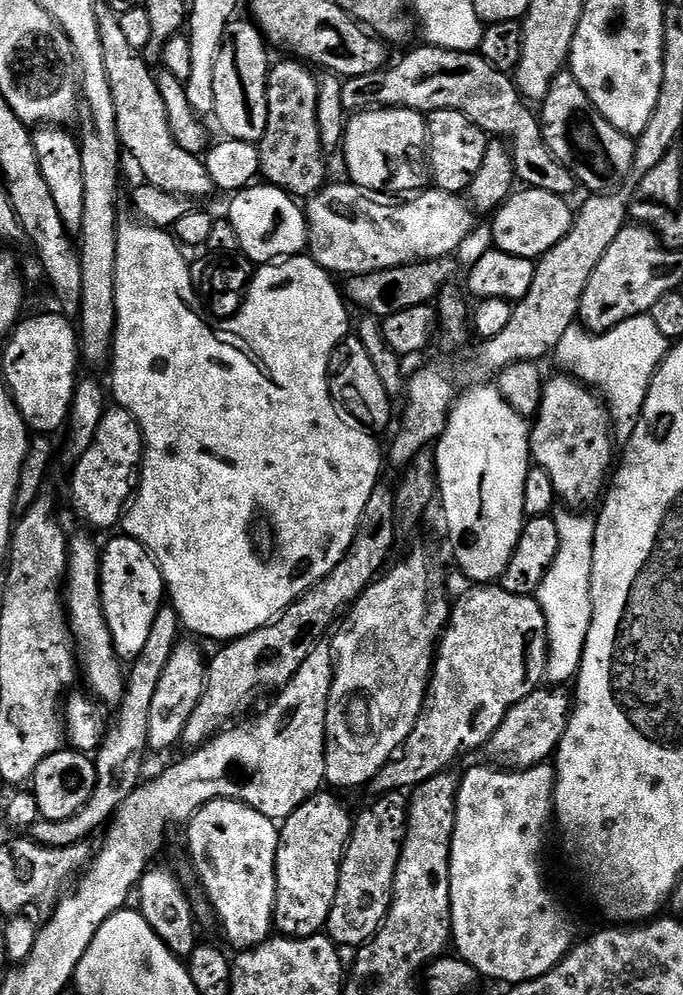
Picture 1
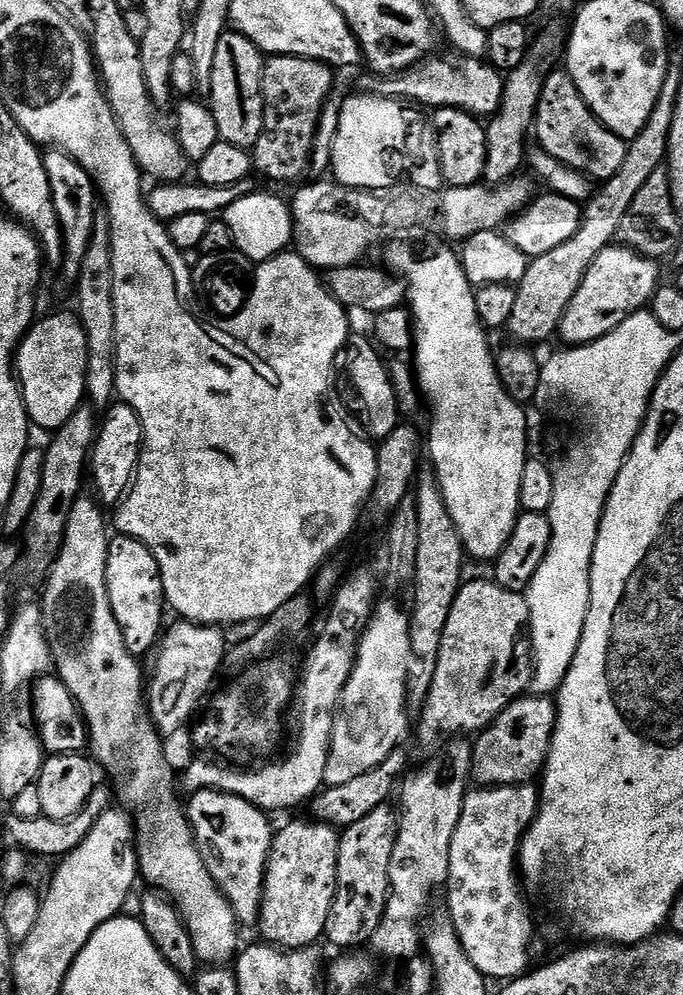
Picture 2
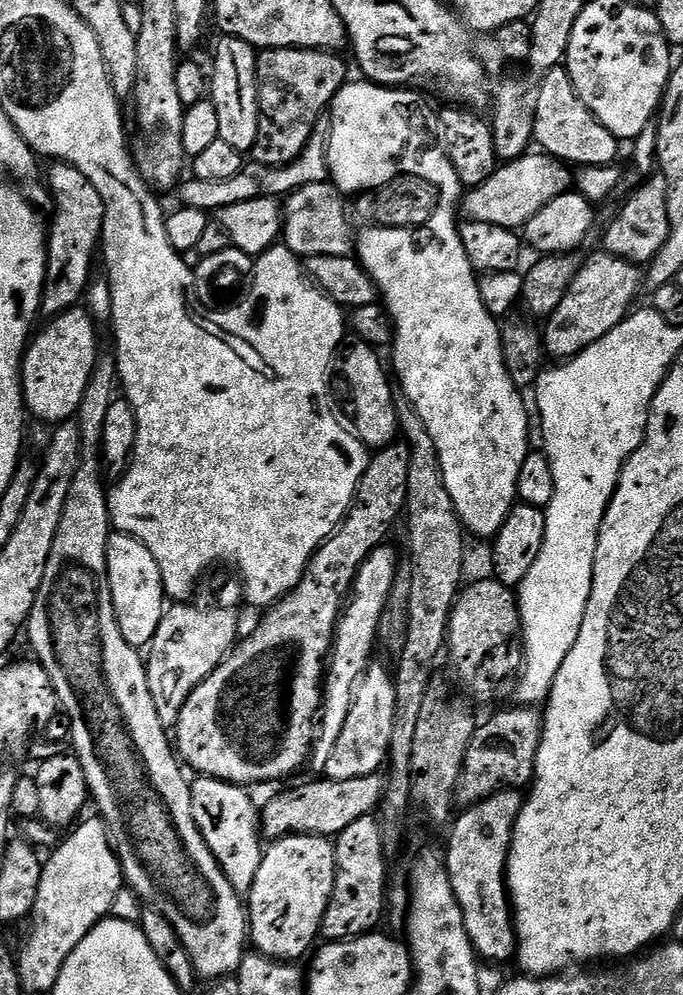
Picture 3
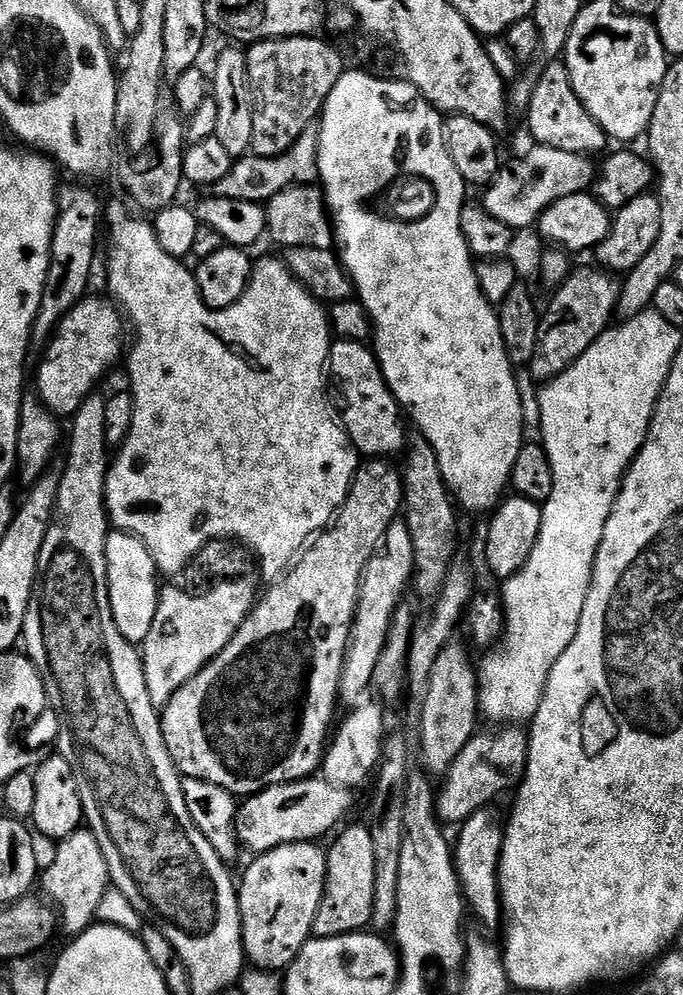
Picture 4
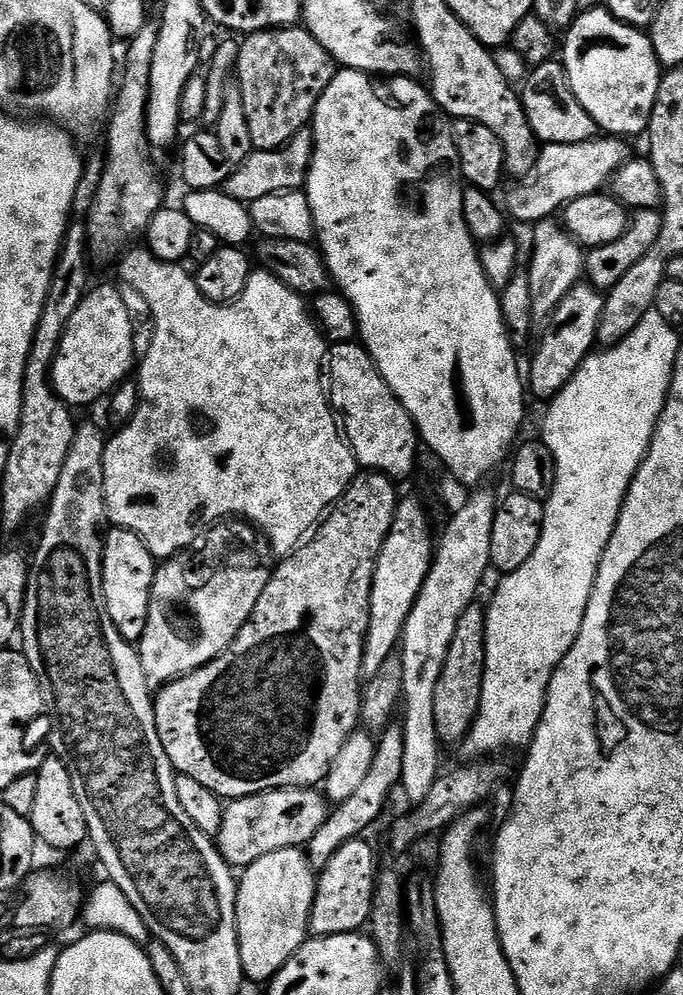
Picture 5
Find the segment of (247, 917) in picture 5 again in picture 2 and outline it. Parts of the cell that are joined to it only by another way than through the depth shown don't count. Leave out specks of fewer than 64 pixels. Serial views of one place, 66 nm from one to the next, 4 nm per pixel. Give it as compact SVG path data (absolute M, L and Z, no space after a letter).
M296 820L293 824L288 824L284 829L277 831L272 837L272 849L268 855L268 867L264 870L264 893L262 894L262 902L260 903L260 919L258 921L258 929L265 941L274 944L278 948L310 948L317 943L324 935L326 930L326 918L330 918L330 906L334 902L334 894L336 893L336 867L338 866L338 850L340 849L341 833L337 831L331 824L323 822L311 822L307 824L304 820Z

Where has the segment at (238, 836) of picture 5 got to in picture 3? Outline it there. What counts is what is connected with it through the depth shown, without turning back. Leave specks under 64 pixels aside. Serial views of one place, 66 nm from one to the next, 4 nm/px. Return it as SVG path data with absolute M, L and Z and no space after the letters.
M380 772L366 774L345 780L312 780L297 788L280 792L259 813L263 835L269 841L280 840L283 836L339 836L346 826L358 822L358 818L373 815L379 809L384 796L385 777Z

